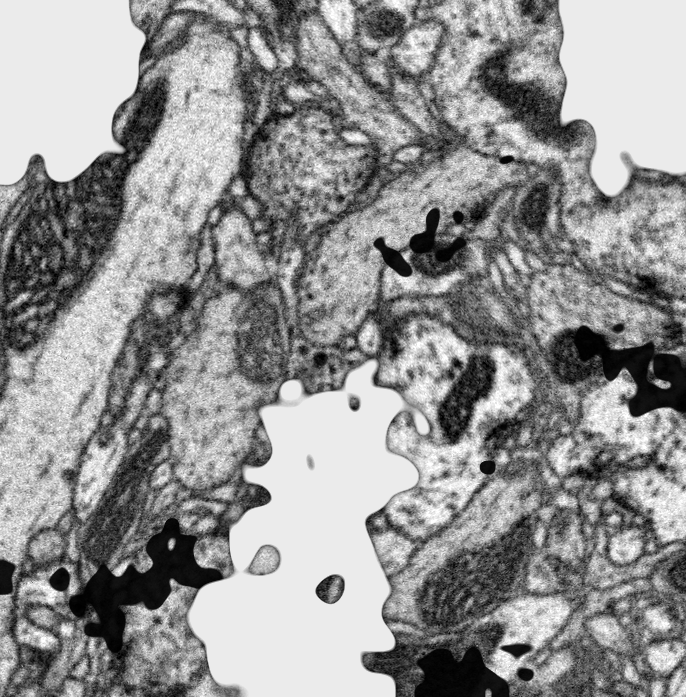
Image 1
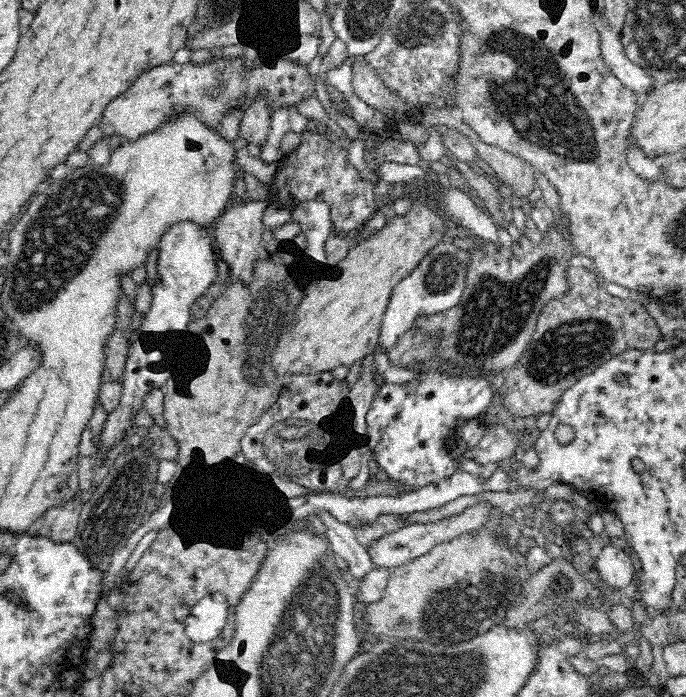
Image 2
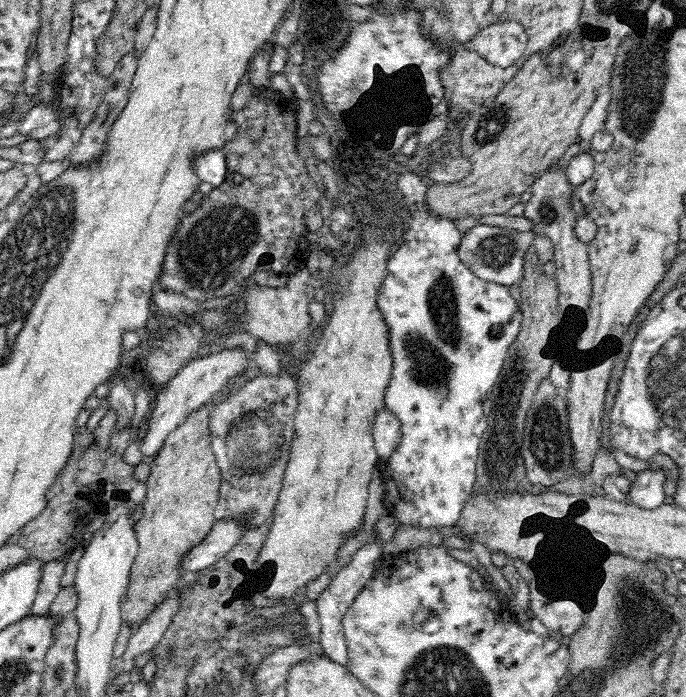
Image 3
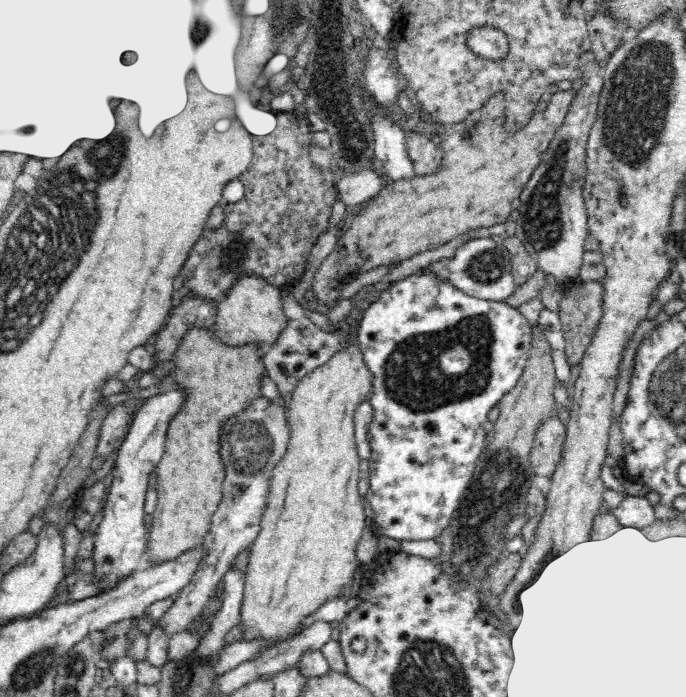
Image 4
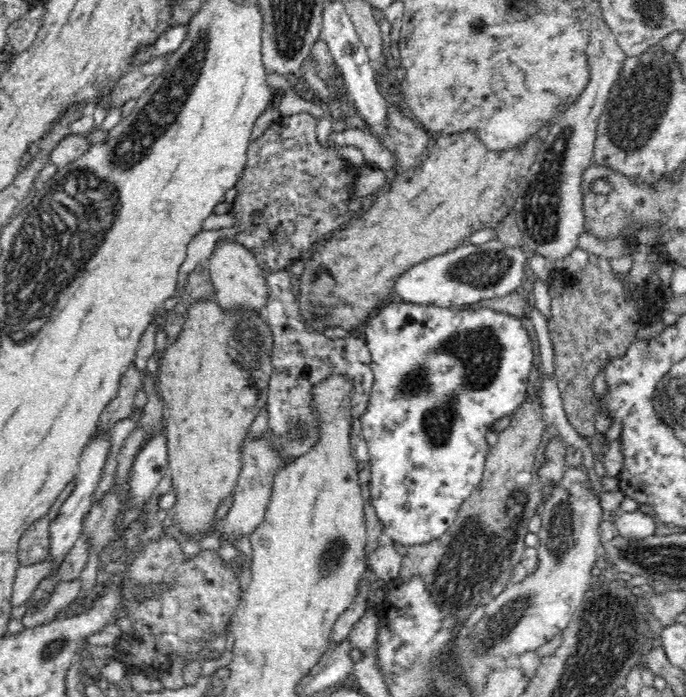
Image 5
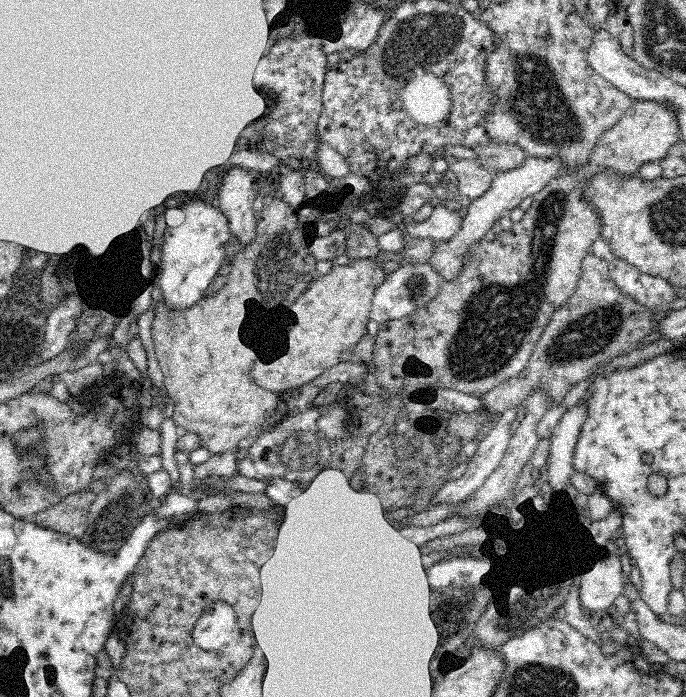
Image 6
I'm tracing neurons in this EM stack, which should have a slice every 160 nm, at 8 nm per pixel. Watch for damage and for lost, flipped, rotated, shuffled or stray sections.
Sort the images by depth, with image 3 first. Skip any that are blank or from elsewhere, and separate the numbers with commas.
3, 4, 5, 1, 2, 6

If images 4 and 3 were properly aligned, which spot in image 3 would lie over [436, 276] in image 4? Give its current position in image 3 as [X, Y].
[439, 261]

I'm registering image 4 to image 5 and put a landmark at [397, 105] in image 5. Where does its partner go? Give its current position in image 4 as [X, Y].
[399, 106]

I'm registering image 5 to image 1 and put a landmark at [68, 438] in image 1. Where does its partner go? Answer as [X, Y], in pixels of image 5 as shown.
[73, 419]

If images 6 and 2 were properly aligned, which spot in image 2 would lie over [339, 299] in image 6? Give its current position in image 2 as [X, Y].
[350, 302]

